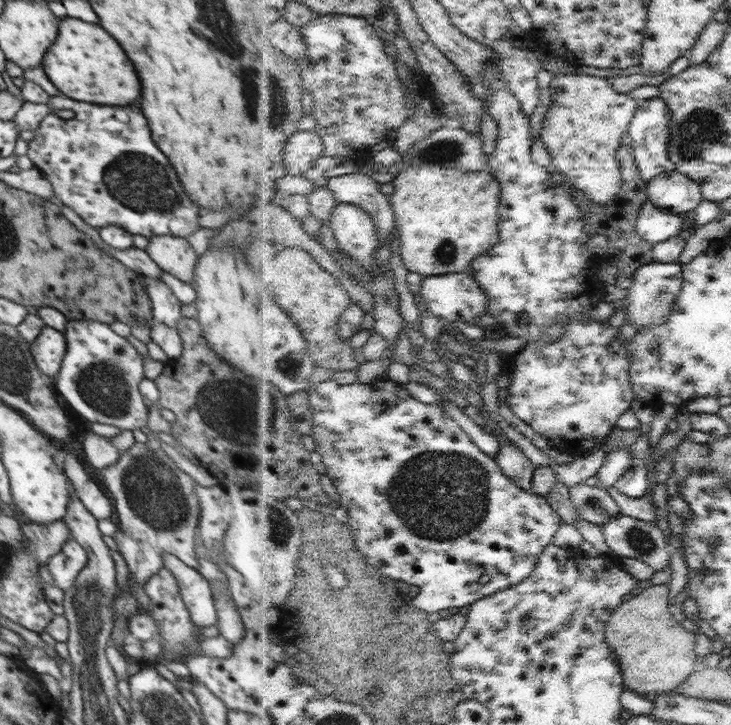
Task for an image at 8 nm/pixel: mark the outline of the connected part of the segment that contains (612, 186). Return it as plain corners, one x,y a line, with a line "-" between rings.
584,74
556,75
550,84
552,102
546,114
544,128
541,132
544,143
550,148
554,157
554,168
566,176
566,180
577,189
582,190
591,200
608,208
625,186
622,172
621,148
625,146
633,120
637,118
640,101
629,93
620,93
610,80

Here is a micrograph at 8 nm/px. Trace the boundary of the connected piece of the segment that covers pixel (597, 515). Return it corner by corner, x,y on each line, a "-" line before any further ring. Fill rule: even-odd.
580,483
570,489
571,498
584,520
596,523
603,528
604,524
618,518
622,513
622,507
616,501
616,497
598,484
588,486
586,483

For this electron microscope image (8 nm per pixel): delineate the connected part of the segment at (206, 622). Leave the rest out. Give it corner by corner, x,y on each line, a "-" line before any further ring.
166,552
162,554
164,567
176,577
180,596
188,609
189,618
196,628
211,627
217,623
217,610
209,581
197,569

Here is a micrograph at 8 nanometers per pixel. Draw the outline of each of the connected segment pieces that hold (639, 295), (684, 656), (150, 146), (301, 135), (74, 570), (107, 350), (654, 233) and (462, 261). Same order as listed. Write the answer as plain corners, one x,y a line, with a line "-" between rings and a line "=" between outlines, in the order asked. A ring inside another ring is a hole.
654,262
652,264
644,265
638,269
636,278
629,288
627,295
627,309
628,323
636,324
638,333
642,333
648,329
652,324
666,324
674,304
678,302
680,294
684,290
684,267
683,264
678,263
662,263
=
660,584
642,589
642,592
622,603
614,612
607,627
607,639
621,660
627,688
634,688
640,694
672,693
680,688
698,670
698,636
686,630
682,622
676,620
670,606
670,586
=
52,96
47,102
50,114
42,119
28,144
27,155
34,167
42,170
52,184
54,196
71,208
88,226
100,229
119,226
130,234
150,238
156,235
172,235
187,238
199,229
202,212
184,192
174,168
158,146
150,138
150,128
142,112
134,112
130,106
102,106
76,102
66,96
-
54,110
70,110
74,116
64,119
=
315,130
298,131
290,139
286,147
286,163
289,174
294,176
306,176
306,172
312,168
312,162
322,158
326,152
325,142
=
67,540
60,551
48,559
47,567
54,578
54,584
63,591
74,586
78,572
86,566
87,552
78,542
=
92,319
67,321
63,336
67,350
52,386
73,412
86,421
112,424
122,430
147,426
150,408
139,392
139,384
145,378
144,358
129,340
113,332
109,324
=
648,201
643,208
638,221
638,232
648,242
665,243
674,236
685,235
684,218
678,213
663,209
652,201
=
422,165
404,170
392,183
395,192
390,197
400,228
401,256
412,273
420,273
425,278
468,271
480,254
500,244
502,181
490,169
466,172
446,166

